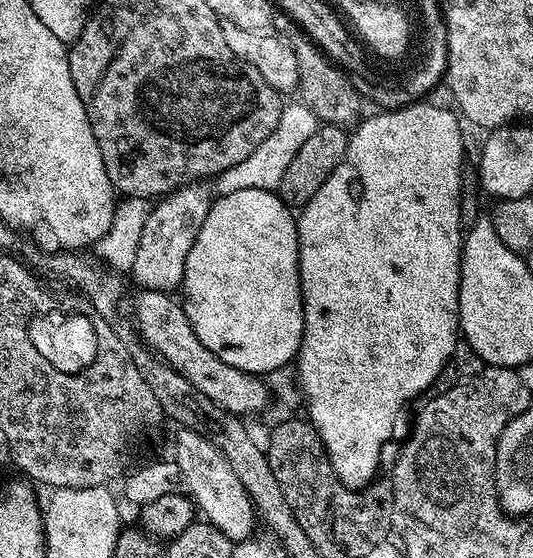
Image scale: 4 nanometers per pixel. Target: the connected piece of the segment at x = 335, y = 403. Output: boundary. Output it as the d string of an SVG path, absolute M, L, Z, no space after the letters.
M414 101L405 107L399 107L395 110L380 110L377 114L368 114L366 117L360 118L350 132L347 148L345 149L345 157L341 157L341 165L337 165L337 169L333 169L333 173L329 173L329 181L325 181L325 185L321 185L321 189L317 189L317 193L313 193L313 197L298 212L297 222L299 224L299 280L301 281L301 297L303 298L303 340L299 346L297 356L297 382L301 392L302 402L307 407L306 418L315 427L320 439L323 442L323 448L327 454L327 460L333 465L333 469L337 473L337 477L341 482L352 489L362 489L376 478L375 470L381 467L383 458L383 446L392 442L395 431L395 422L399 419L399 410L406 405L410 399L418 397L422 391L431 391L435 386L435 379L441 374L443 367L447 363L447 359L453 353L455 346L460 342L461 332L459 330L459 255L463 251L463 237L465 234L465 225L462 218L461 204L465 194L463 188L463 131L459 128L461 119L458 114L450 106L438 107L435 103L425 103L427 101Z

